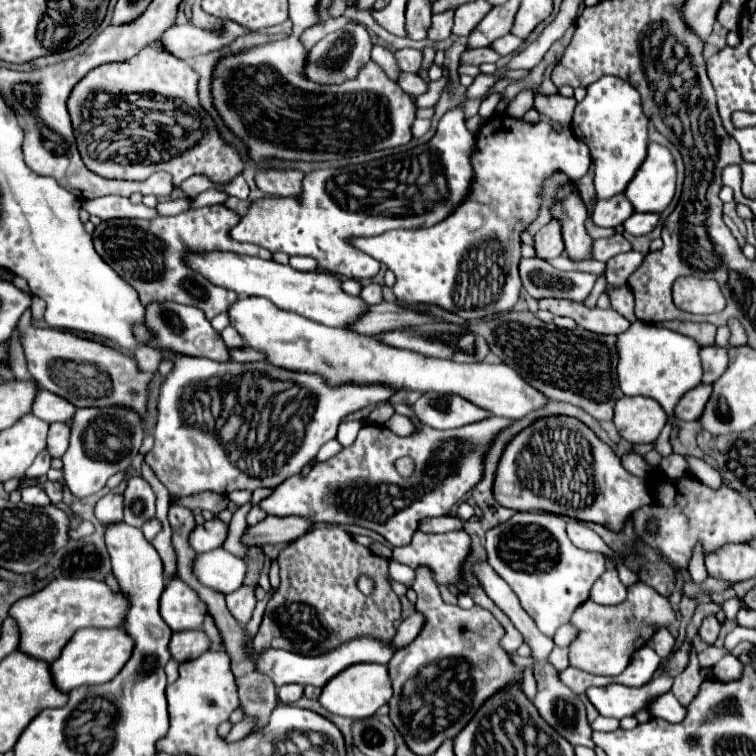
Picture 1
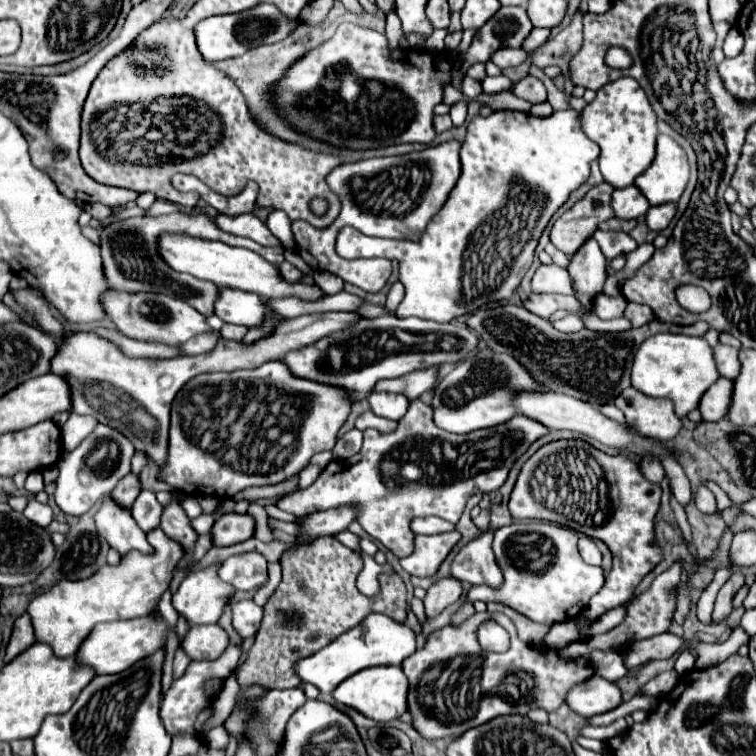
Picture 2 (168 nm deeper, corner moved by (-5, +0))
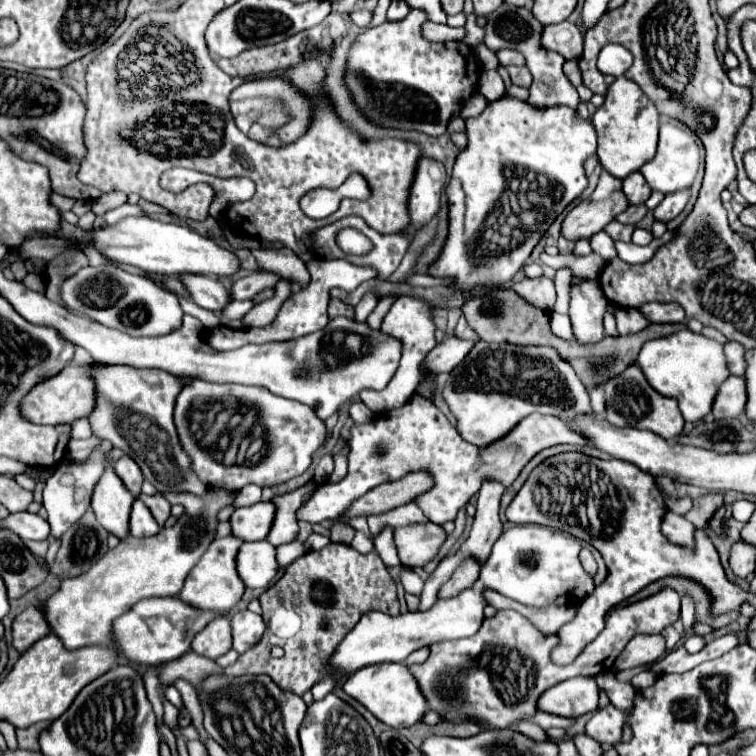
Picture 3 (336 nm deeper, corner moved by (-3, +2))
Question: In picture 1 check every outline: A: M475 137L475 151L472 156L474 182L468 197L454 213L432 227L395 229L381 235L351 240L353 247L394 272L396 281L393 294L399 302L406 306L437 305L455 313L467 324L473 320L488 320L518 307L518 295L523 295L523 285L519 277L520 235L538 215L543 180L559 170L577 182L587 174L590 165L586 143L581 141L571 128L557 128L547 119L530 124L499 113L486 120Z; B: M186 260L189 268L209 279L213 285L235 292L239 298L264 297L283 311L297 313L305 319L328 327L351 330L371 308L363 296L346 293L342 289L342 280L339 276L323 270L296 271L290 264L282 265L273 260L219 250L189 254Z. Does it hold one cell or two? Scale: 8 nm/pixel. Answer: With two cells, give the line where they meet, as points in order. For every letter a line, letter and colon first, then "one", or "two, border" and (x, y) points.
A: one
B: one

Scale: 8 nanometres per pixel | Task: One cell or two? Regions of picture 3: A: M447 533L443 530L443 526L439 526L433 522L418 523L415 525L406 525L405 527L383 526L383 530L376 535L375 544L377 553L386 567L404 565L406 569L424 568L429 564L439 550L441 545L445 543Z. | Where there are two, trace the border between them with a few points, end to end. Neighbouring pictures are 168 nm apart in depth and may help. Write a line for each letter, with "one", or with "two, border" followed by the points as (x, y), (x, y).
A: two, border (394, 528), (393, 540), (400, 563)

